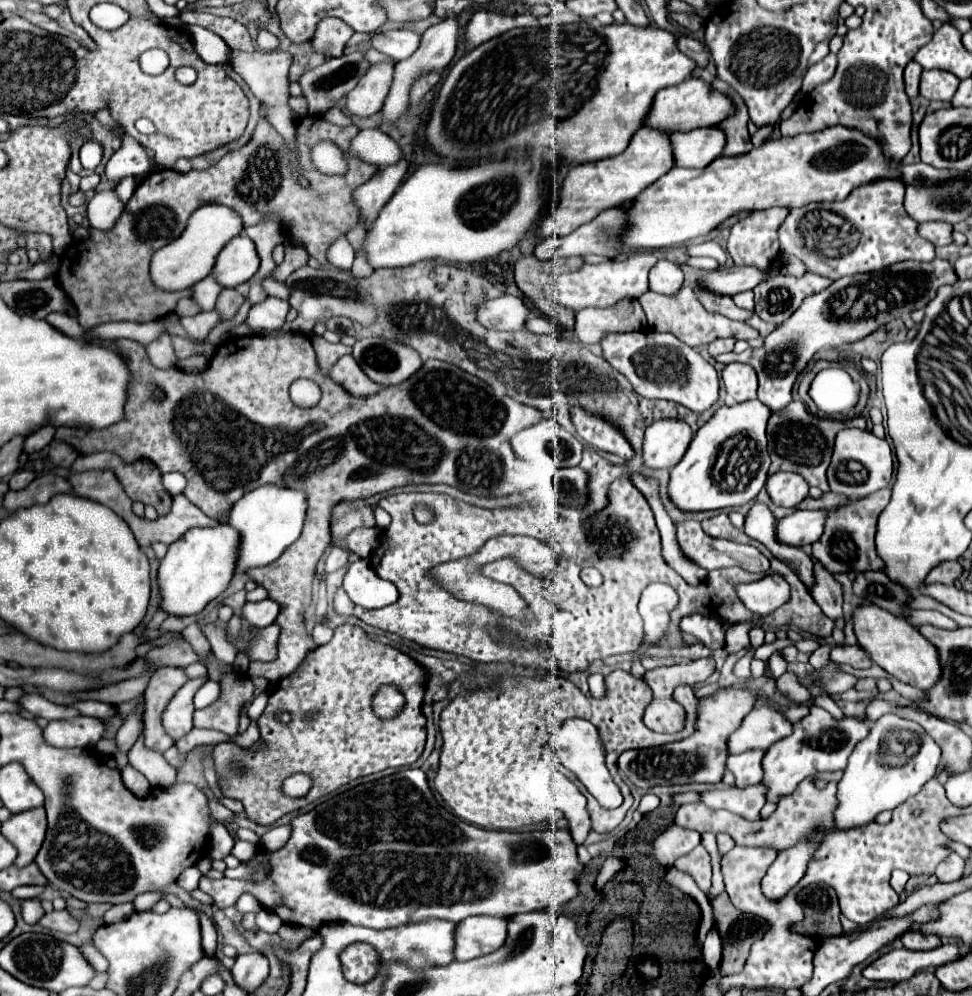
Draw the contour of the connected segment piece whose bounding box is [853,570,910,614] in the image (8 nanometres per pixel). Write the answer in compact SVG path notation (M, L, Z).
M883 571L860 572L854 580L853 591L859 597L872 597L872 604L892 614L910 612L904 608L904 602L910 598L910 594L906 594L904 588L900 588L898 584L890 582Z

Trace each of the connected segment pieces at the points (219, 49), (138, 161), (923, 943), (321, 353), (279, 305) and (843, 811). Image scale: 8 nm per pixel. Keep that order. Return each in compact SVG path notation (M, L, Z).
M188 26L188 30L194 38L194 48L204 62L212 62L212 64L230 62L230 48L218 34L214 34L206 28L200 28L200 26Z
M124 136L122 148L114 152L114 156L106 164L106 178L110 182L120 182L128 176L138 176L150 170L152 164L146 156L144 146L140 146L136 140L130 140L130 136Z
M906 932L904 936L900 936L900 940L908 950L934 950L942 944L936 934L922 934L922 932Z
M312 336L312 346L314 346L316 354L318 354L318 364L320 364L320 370L324 374L330 372L330 364L334 364L336 358L340 358L344 354L350 354L350 350L352 350L350 346L346 346L342 342L330 344L322 336Z
M266 298L264 302L252 306L252 310L250 310L244 324L252 330L252 334L280 330L284 326L284 322L286 322L288 310L290 310L288 300Z
M898 714L880 716L870 734L856 744L852 756L848 758L848 766L844 768L844 776L838 782L838 810L836 810L836 826L852 828L858 824L872 822L874 816L882 810L892 810L896 804L902 804L920 788L934 778L940 764L940 746L920 728L920 724L902 718Z

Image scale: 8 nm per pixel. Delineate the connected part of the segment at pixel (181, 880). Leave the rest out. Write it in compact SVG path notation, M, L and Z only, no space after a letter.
M191 866L185 869L177 879L176 883L186 891L193 891L198 888L198 882L201 877L201 873L197 866Z

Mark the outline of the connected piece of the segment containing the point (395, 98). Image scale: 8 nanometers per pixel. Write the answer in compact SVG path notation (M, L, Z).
M448 14L442 22L430 26L424 34L422 34L422 40L420 40L420 48L408 58L408 60L402 60L396 64L396 74L394 74L394 82L392 82L392 88L390 88L390 94L382 106L382 112L384 112L384 122L396 122L402 112L408 108L408 90L412 86L412 80L416 80L416 76L424 74L424 72L442 72L454 58L454 52L456 52L456 46L458 46L458 24L456 24L456 16L454 14Z

